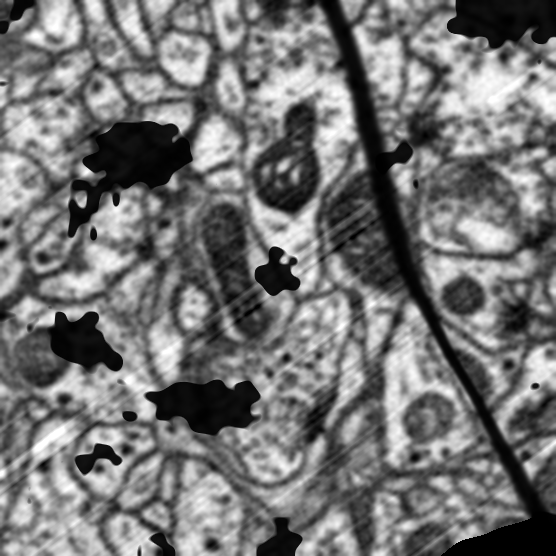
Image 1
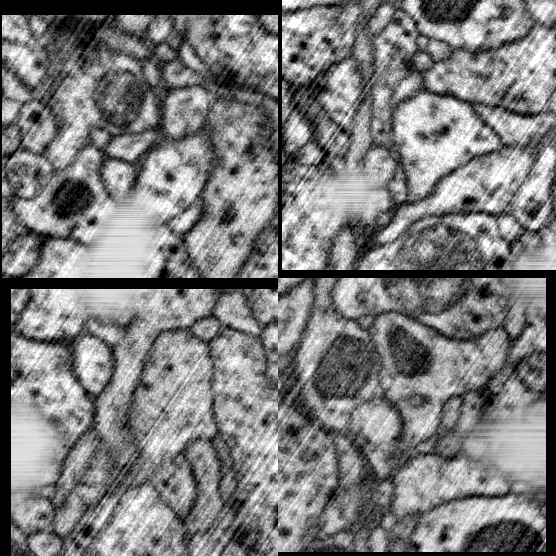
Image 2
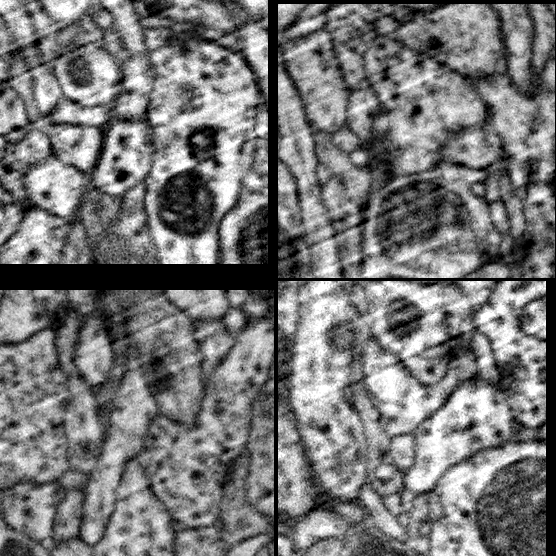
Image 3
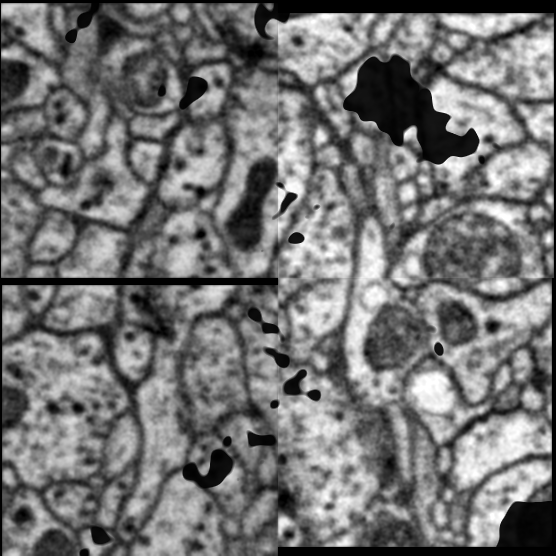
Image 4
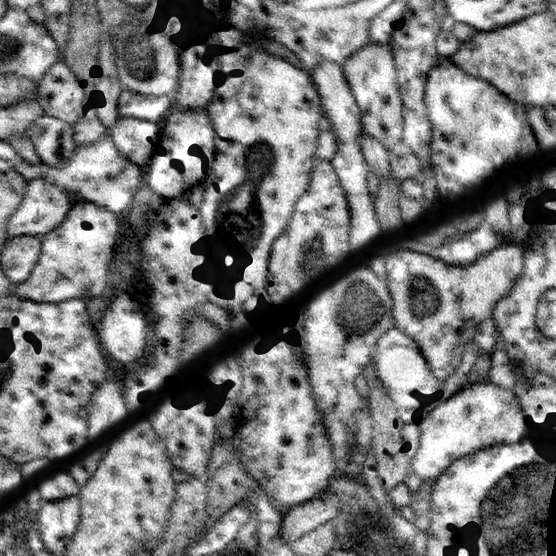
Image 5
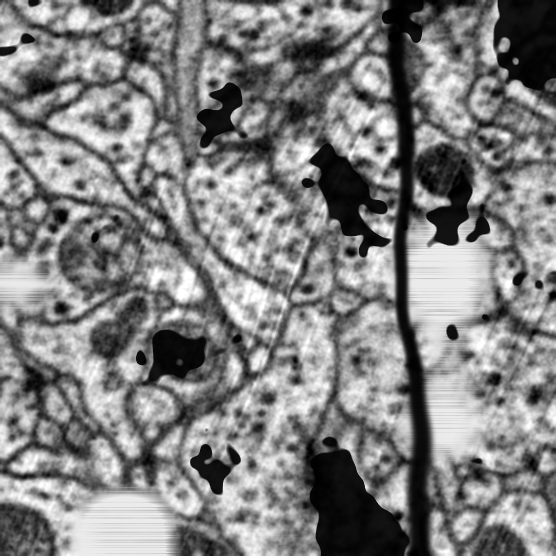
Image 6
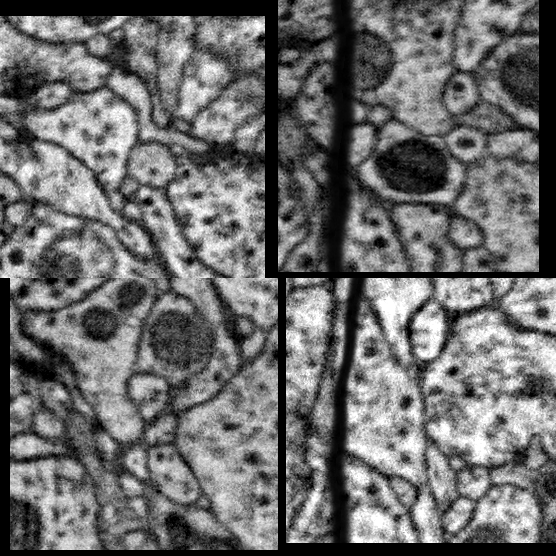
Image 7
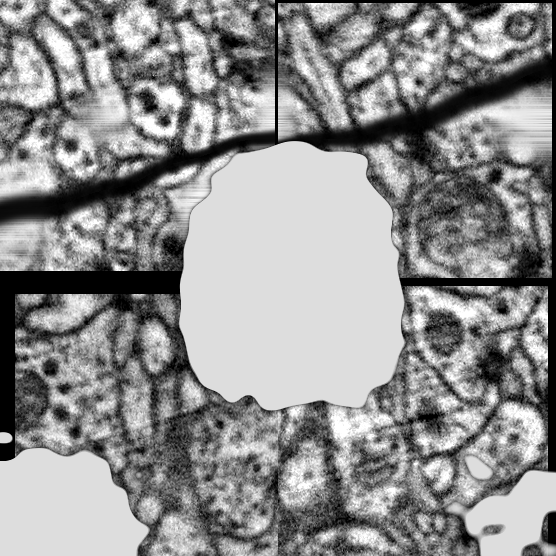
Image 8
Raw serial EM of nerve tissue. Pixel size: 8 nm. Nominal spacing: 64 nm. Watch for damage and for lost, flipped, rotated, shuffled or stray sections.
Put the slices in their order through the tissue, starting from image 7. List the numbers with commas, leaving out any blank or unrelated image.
7, 6, 2, 4, 5, 3, 8, 1

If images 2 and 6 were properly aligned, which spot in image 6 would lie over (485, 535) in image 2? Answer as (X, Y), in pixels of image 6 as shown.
(33, 515)

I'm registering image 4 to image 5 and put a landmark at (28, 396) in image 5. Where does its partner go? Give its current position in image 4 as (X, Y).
(49, 426)

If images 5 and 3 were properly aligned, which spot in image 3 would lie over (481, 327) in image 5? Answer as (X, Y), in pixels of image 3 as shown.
(465, 338)

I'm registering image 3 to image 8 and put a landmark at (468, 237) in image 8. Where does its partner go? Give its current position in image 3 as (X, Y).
(429, 236)

